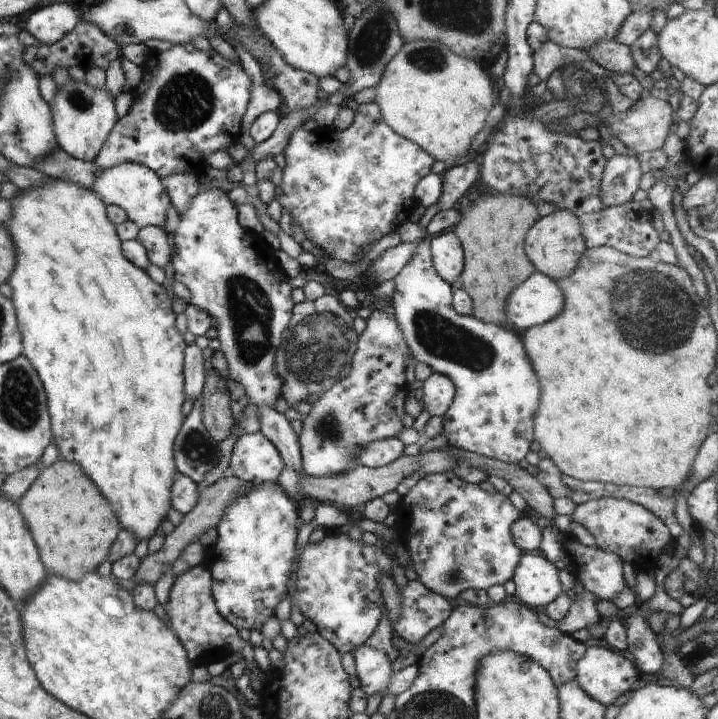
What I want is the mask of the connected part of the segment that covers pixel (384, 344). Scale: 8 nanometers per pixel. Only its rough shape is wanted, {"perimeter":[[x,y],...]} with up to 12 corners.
{"perimeter":[[373,308],[350,374],[303,416],[302,471],[333,477],[397,437],[411,354]]}

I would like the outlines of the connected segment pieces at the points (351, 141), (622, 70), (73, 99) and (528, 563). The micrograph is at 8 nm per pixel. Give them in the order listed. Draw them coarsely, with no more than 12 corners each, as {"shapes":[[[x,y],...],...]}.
{"shapes":[[[360,104],[290,134],[275,199],[306,249],[355,263],[435,161]],[[615,40],[586,52],[594,69],[625,75],[636,66],[630,47]],[[86,80],[50,104],[57,141],[96,160],[116,124],[114,99]],[[524,553],[511,578],[516,598],[544,609],[563,592],[544,555]]]}

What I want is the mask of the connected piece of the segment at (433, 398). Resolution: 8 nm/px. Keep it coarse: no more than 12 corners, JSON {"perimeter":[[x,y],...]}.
{"perimeter":[[432,373],[423,382],[423,408],[442,416],[455,397],[451,378]]}

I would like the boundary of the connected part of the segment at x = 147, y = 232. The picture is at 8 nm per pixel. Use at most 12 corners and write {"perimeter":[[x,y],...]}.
{"perimeter":[[142,227],[136,239],[150,263],[170,262],[171,240],[164,227]]}

